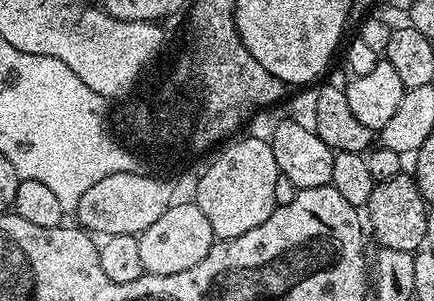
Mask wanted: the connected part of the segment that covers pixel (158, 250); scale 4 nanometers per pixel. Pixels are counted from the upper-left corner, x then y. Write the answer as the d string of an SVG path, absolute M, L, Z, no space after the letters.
M194 201L187 203L172 202L171 207L149 225L139 236L141 245L141 265L144 272L149 275L168 275L169 273L181 273L184 269L193 269L205 253L217 241L217 236L213 233L213 225L209 225L209 220L205 213Z

